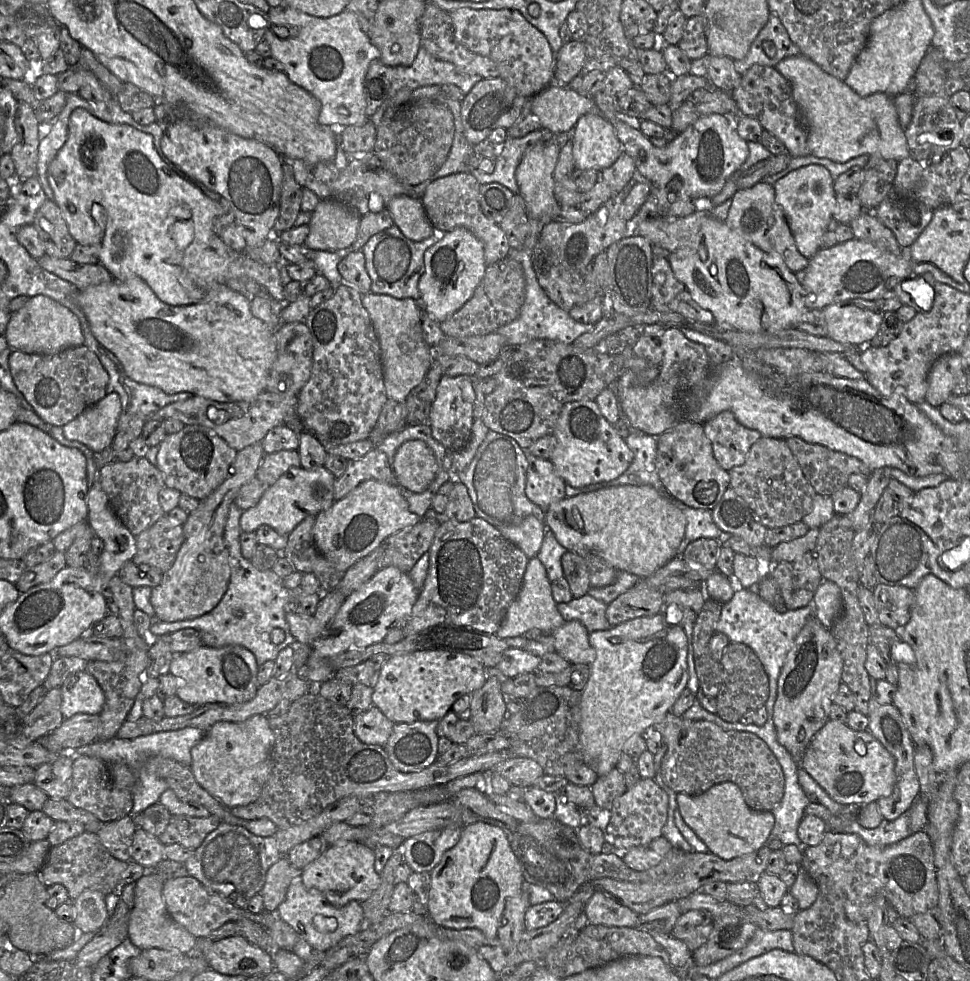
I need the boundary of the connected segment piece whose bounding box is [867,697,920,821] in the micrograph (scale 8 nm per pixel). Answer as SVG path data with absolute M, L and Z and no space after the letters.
M871 697L868 713L868 731L887 749L895 759L895 785L890 796L877 800L882 817L887 821L897 819L906 812L920 794L919 781L914 768L915 745L903 721L903 718L894 704L879 704Z

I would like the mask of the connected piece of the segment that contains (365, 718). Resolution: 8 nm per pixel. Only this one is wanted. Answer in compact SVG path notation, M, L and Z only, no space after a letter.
M373 705L354 718L355 735L362 743L368 745L385 746L393 727L394 723Z

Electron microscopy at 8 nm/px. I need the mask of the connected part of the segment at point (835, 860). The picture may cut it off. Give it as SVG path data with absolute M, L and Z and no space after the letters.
M826 831L818 845L803 847L802 855L801 868L815 880L819 891L832 888L843 891L845 914L853 923L867 923L878 895L882 895L900 917L907 919L938 905L934 852L925 831L887 847L869 846L854 833Z

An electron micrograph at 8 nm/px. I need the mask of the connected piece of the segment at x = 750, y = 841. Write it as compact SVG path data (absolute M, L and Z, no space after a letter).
M733 782L714 785L704 793L677 793L677 805L685 823L705 843L709 852L724 859L750 854L764 845L774 827L771 811L752 810L745 802L740 788Z

